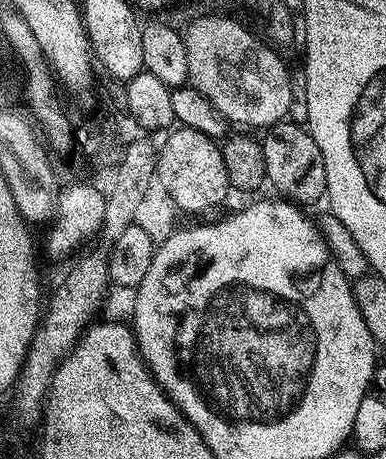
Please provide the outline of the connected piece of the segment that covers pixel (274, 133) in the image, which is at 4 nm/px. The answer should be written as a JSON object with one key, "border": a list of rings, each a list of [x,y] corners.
{"border":[[[283,122],[273,124],[261,137],[260,143],[264,162],[266,163],[266,179],[272,185],[279,197],[299,206],[314,204],[326,194],[326,171],[324,158],[320,154],[320,146],[311,138],[309,131],[298,124]]]}

